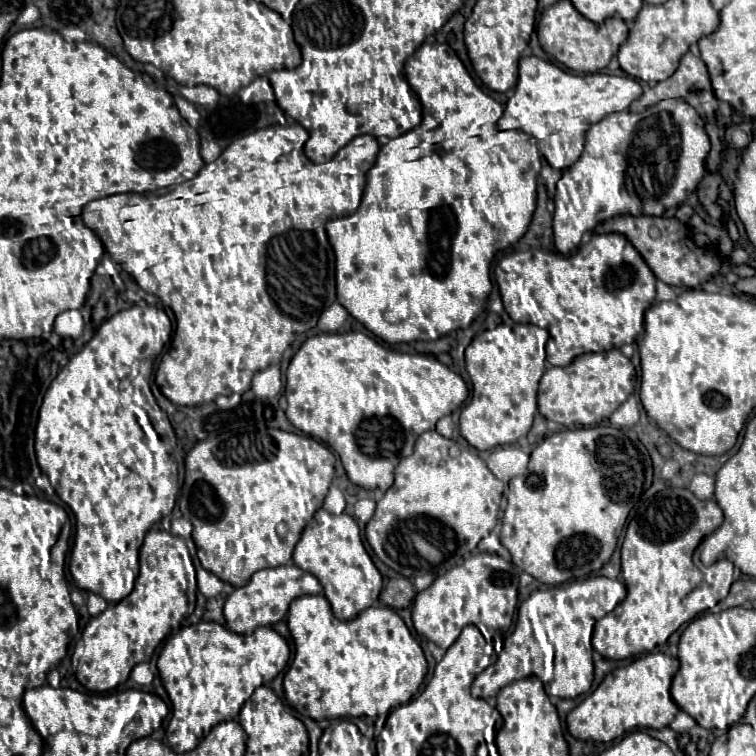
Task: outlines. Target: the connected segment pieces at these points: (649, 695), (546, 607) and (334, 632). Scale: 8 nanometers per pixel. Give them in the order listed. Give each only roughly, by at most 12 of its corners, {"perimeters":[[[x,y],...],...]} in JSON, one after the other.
{"perimeters":[[[651,653],[613,669],[567,715],[575,739],[663,729],[679,713],[679,661]],[[598,575],[534,591],[483,647],[471,695],[531,676],[573,699],[594,679],[595,621],[625,599]],[[323,595],[289,607],[287,703],[375,717],[427,673],[391,607],[339,621]]]}

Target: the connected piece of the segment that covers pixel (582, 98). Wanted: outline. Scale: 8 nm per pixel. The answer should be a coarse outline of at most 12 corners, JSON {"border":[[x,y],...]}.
{"border":[[531,55],[497,126],[535,137],[567,169],[591,123],[641,85],[575,75]]}

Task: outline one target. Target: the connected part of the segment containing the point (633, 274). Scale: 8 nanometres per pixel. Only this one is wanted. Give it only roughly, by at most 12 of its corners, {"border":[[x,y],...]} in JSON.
{"border":[[629,239],[495,265],[547,361],[633,343],[657,277]]}

